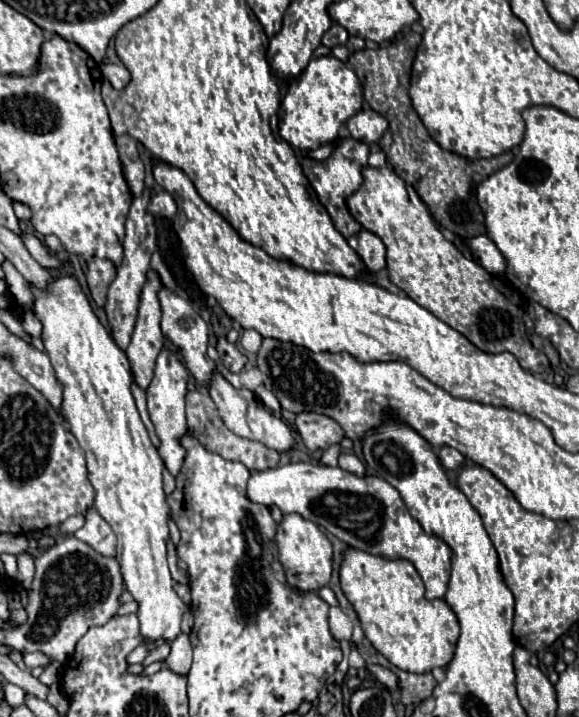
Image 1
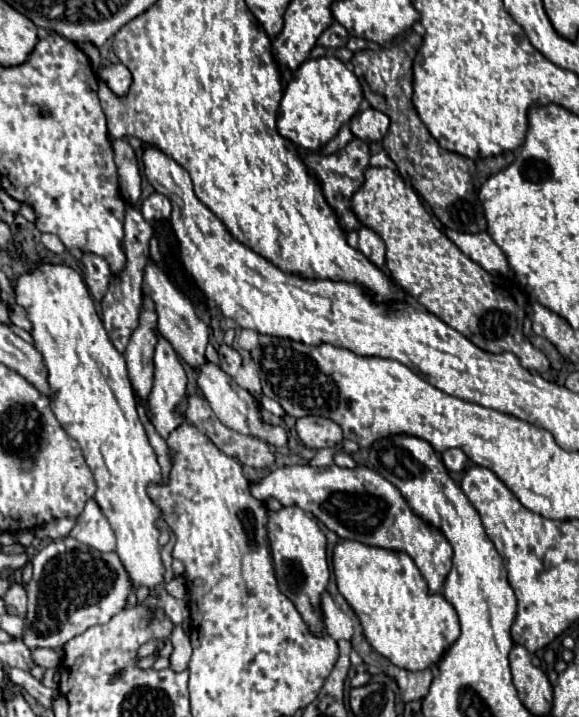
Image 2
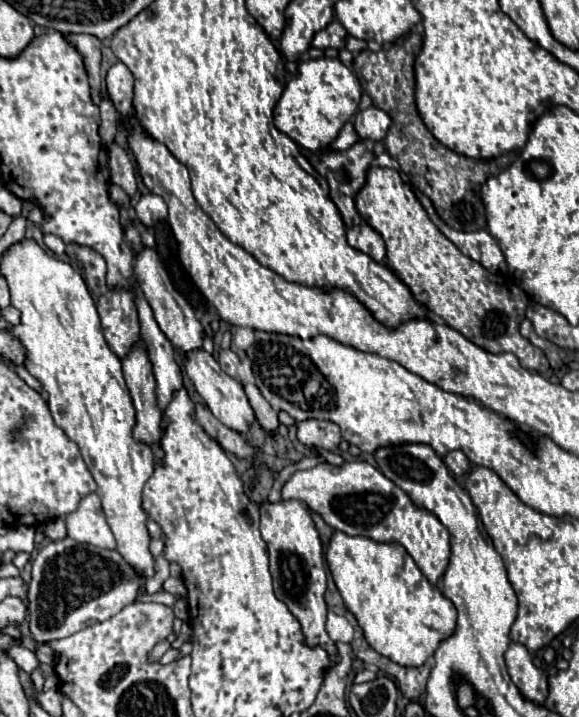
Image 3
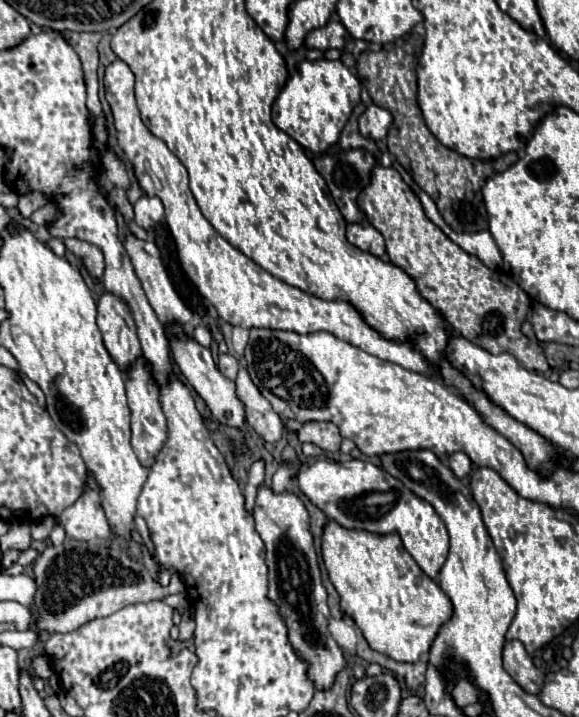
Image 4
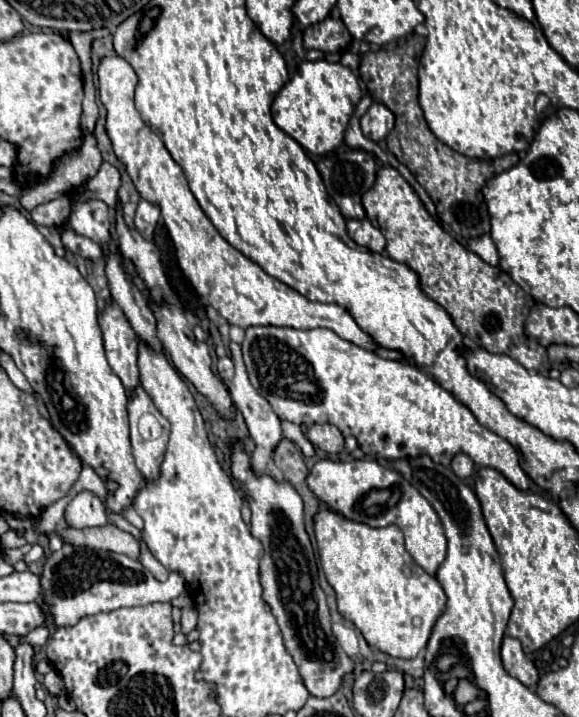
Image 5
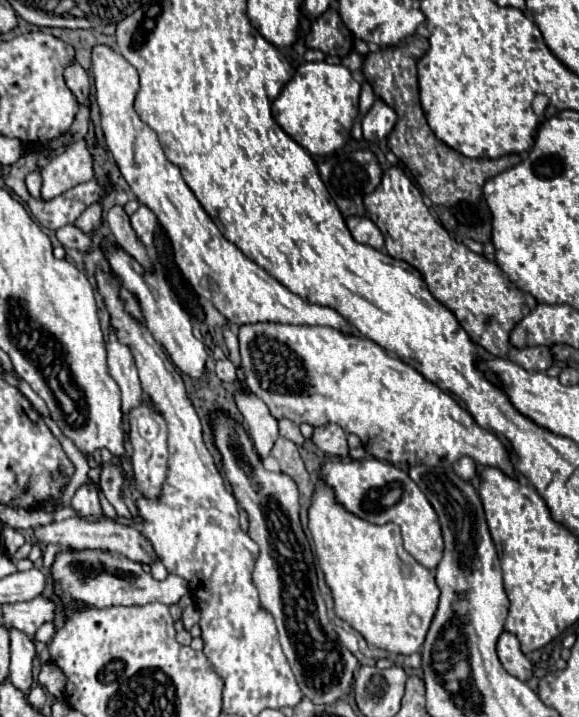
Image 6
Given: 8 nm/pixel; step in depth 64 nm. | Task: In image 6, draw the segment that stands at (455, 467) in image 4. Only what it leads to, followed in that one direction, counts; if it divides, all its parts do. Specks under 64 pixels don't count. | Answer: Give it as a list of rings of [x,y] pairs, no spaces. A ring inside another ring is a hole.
[[[462,456],[460,460],[454,462],[454,472],[456,472],[462,480],[470,480],[470,478],[474,478],[474,474],[476,474],[476,462],[474,462],[472,458],[468,458],[468,456]]]

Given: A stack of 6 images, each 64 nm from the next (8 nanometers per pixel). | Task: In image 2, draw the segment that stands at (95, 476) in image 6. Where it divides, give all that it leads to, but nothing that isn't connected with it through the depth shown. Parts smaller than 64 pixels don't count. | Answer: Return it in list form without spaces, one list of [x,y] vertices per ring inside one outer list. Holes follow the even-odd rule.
[[[90,498],[86,502],[84,510],[74,518],[74,522],[76,522],[76,526],[70,532],[70,536],[74,540],[78,540],[86,546],[92,546],[100,552],[116,550],[116,536],[94,498]]]

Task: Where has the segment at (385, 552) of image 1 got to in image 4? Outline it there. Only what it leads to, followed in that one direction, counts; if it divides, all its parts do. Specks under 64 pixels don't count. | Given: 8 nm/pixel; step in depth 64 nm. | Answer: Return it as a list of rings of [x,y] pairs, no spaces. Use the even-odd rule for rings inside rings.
[[[316,460],[312,466],[298,472],[296,486],[312,500],[312,504],[344,528],[362,528],[374,534],[398,532],[404,548],[430,578],[436,578],[444,566],[448,556],[448,532],[444,522],[426,500],[418,498],[384,468],[364,460]]]

